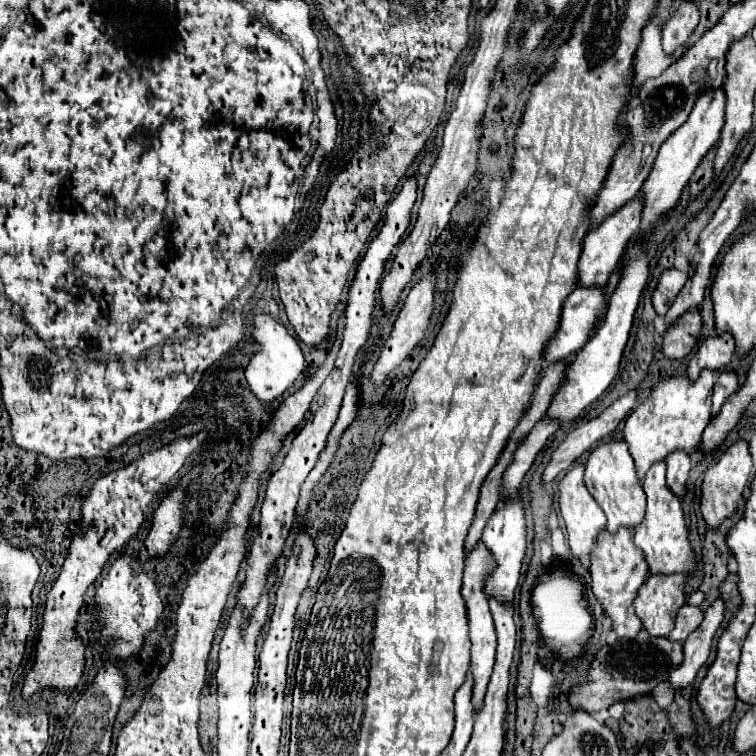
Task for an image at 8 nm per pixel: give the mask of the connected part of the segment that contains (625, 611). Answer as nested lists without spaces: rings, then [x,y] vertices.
[[[620,529],[616,535],[610,535],[608,531],[600,533],[600,539],[590,555],[590,573],[592,573],[592,591],[598,601],[606,607],[610,619],[612,619],[612,629],[618,635],[618,639],[632,639],[642,631],[642,623],[634,613],[632,601],[638,595],[640,585],[648,577],[648,567],[644,561],[642,551],[632,543],[632,533],[628,529]]]

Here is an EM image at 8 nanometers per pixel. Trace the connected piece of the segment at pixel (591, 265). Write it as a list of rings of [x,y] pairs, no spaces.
[[[636,195],[636,199],[632,199],[632,203],[624,203],[624,207],[620,207],[620,211],[616,211],[616,215],[612,215],[612,219],[604,219],[604,223],[600,223],[600,227],[584,239],[582,257],[578,261],[580,263],[580,285],[582,287],[608,283],[612,271],[616,269],[616,265],[618,265],[618,261],[620,261],[620,257],[626,249],[626,243],[638,231],[642,209],[644,209],[644,205],[640,203],[640,195]]]

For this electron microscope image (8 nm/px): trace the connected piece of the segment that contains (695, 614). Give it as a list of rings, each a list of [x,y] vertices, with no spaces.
[[[684,605],[680,611],[678,611],[678,617],[676,617],[676,625],[672,629],[672,633],[668,635],[668,639],[672,641],[684,641],[696,627],[700,627],[704,619],[704,611],[694,607],[694,605]]]

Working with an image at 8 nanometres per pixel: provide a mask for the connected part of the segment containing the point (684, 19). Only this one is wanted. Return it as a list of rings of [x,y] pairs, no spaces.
[[[682,3],[676,15],[662,27],[662,49],[666,55],[678,59],[686,51],[686,41],[698,25],[698,9],[692,3]]]

